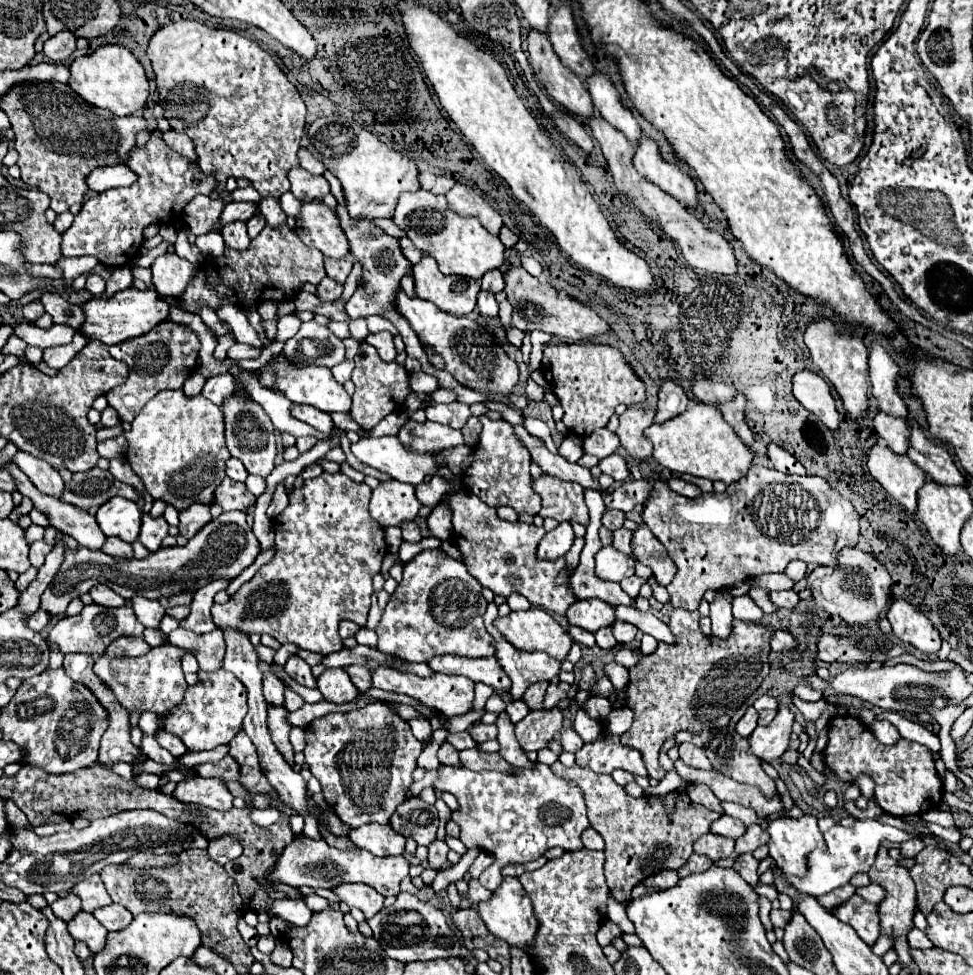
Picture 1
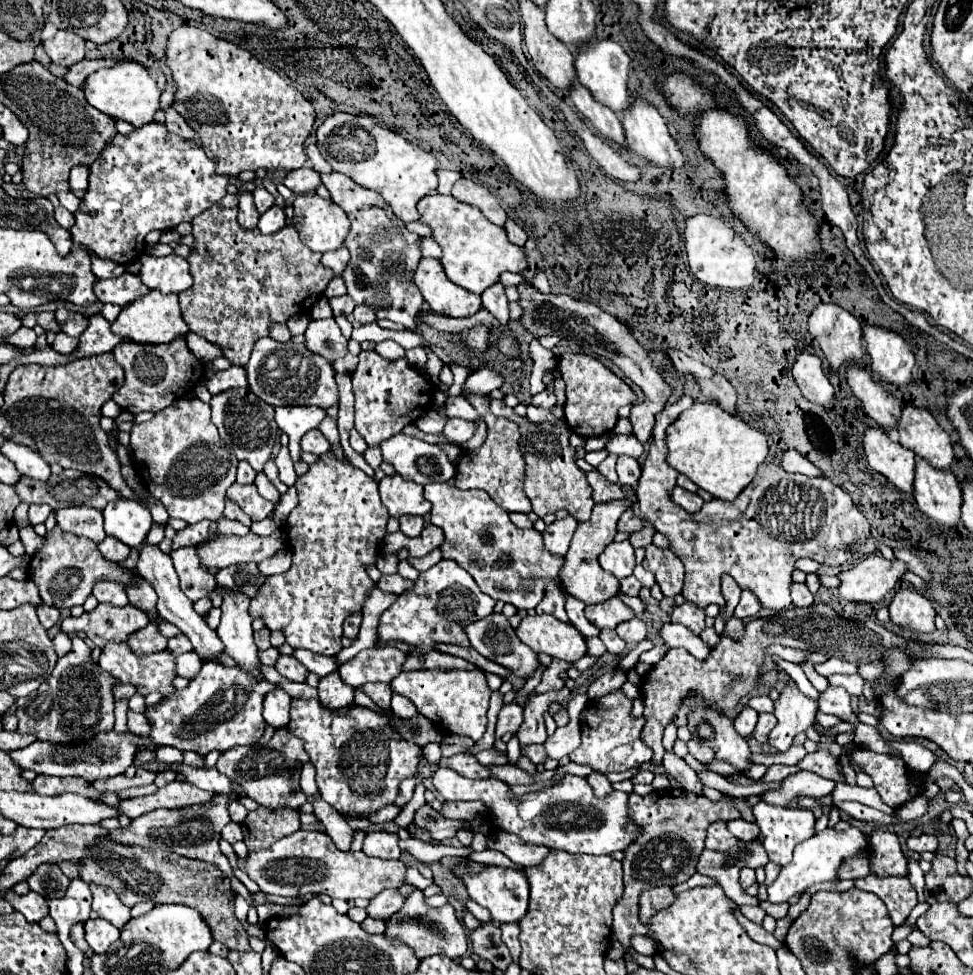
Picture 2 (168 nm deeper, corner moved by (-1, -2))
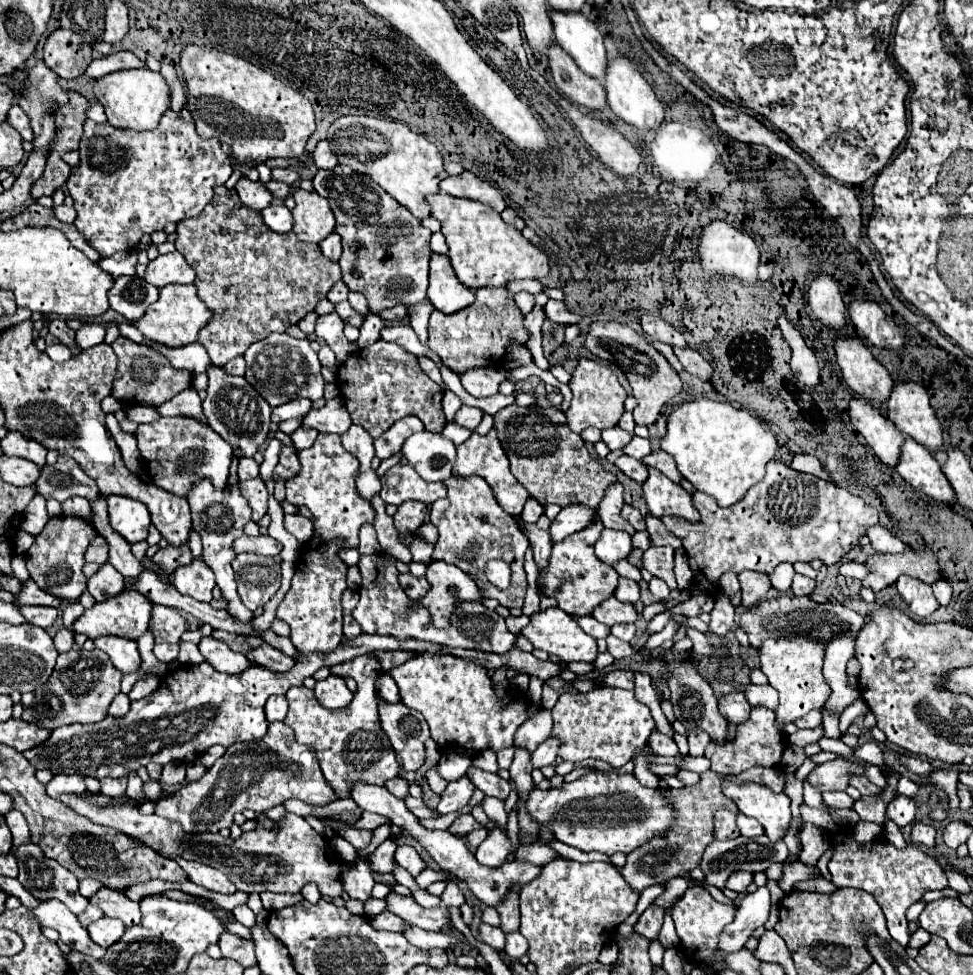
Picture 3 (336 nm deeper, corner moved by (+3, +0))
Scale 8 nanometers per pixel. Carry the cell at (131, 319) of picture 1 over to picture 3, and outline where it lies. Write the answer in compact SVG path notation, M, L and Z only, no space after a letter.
M166 285L166 287L160 289L158 301L152 303L146 309L144 317L134 321L132 325L144 337L148 337L152 341L158 341L158 343L164 343L164 345L170 345L170 347L182 347L182 345L196 341L198 329L202 329L202 325L206 325L208 319L210 319L210 311L198 299L194 285Z

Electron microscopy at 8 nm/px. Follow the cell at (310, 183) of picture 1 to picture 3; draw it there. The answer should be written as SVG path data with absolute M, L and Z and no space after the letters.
M274 169L272 171L272 179L274 181L282 181L282 183L286 183L290 187L300 183L300 175L296 171L292 171L292 169Z

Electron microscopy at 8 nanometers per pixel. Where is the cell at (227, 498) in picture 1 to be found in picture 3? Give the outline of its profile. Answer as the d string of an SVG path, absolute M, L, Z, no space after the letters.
M260 479L240 481L240 493L252 509L252 521L260 521L268 511L268 489Z

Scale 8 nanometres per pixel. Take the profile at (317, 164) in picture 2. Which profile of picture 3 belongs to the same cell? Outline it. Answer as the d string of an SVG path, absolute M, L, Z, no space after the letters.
M320 141L320 143L316 145L316 149L314 149L314 153L312 153L312 159L314 159L314 165L316 165L318 169L334 169L336 163L338 163L338 159L334 157L334 153L330 151L330 147L328 147L324 141Z

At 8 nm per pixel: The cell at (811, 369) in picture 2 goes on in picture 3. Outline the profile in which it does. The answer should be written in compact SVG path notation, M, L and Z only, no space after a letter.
M786 315L778 317L778 325L782 329L784 341L792 349L790 367L792 367L796 379L806 387L816 387L820 383L820 367L818 367L818 359L816 359L814 351L804 343L798 329L794 329L794 325L788 323Z

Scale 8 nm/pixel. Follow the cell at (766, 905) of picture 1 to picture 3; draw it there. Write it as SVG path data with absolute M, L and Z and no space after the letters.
M760 835L760 837L736 837L736 839L730 839L730 841L712 841L704 855L702 855L702 863L700 863L700 869L704 871L706 875L706 885L712 885L712 887L718 887L718 889L724 889L726 887L726 881L730 877L732 871L738 871L738 869L744 869L744 871L750 871L750 873L756 873L756 871L766 871L770 867L772 861L780 861L784 863L788 859L788 847L784 841L778 841L776 845L766 837L766 835Z

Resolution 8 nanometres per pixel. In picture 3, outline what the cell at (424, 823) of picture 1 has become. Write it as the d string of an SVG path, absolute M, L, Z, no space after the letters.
M468 813L468 815L460 815L446 831L450 831L450 833L454 833L456 837L464 837L466 833L470 833L470 831L474 831L474 829L478 829L480 825L474 821L474 817Z

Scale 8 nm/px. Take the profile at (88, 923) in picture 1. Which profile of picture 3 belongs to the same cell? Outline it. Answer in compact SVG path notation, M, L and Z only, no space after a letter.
M102 917L102 919L88 925L90 939L100 947L110 947L114 941L118 941L118 937L122 937L124 929L126 927L122 925L122 921L108 919L108 917Z

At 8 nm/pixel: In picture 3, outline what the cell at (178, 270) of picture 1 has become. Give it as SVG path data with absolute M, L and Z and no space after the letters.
M174 251L174 253L158 255L156 259L152 259L148 263L144 279L154 287L164 287L170 283L194 283L196 273L186 263L186 259L178 251Z

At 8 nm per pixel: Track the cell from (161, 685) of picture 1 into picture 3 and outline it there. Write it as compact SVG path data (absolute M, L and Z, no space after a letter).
M98 637L94 639L96 647L102 649L112 665L122 671L124 675L126 673L136 673L142 665L142 657L138 653L138 647L136 647L136 641L130 641L130 639L122 639L122 637Z

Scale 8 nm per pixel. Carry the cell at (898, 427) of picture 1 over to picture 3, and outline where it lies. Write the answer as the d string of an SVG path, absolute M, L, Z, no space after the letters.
M840 337L836 357L846 385L872 405L888 401L894 381L858 337Z

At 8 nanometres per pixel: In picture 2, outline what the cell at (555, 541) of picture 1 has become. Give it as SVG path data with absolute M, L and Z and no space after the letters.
M566 515L564 519L556 519L544 531L546 549L556 553L556 555L566 555L566 551L570 547L570 539L572 539L576 527L578 527L578 521L572 515Z

